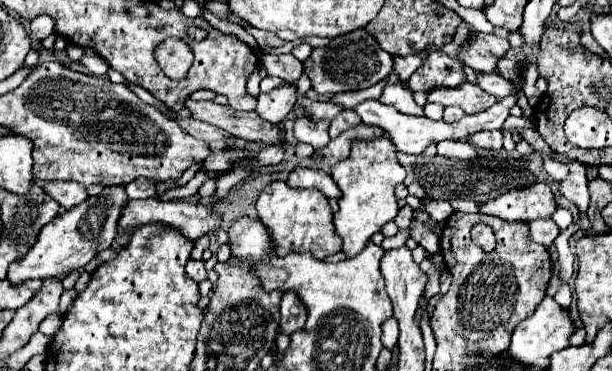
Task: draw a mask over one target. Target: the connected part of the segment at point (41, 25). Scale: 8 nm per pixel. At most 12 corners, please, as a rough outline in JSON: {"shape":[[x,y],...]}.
{"shape":[[36,17],[30,35],[36,41],[54,33],[50,17]]}

